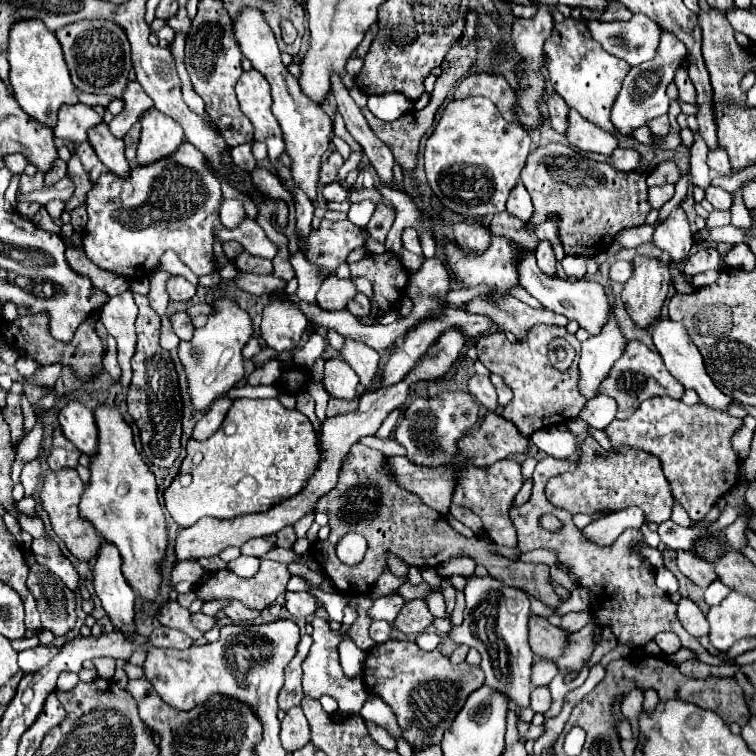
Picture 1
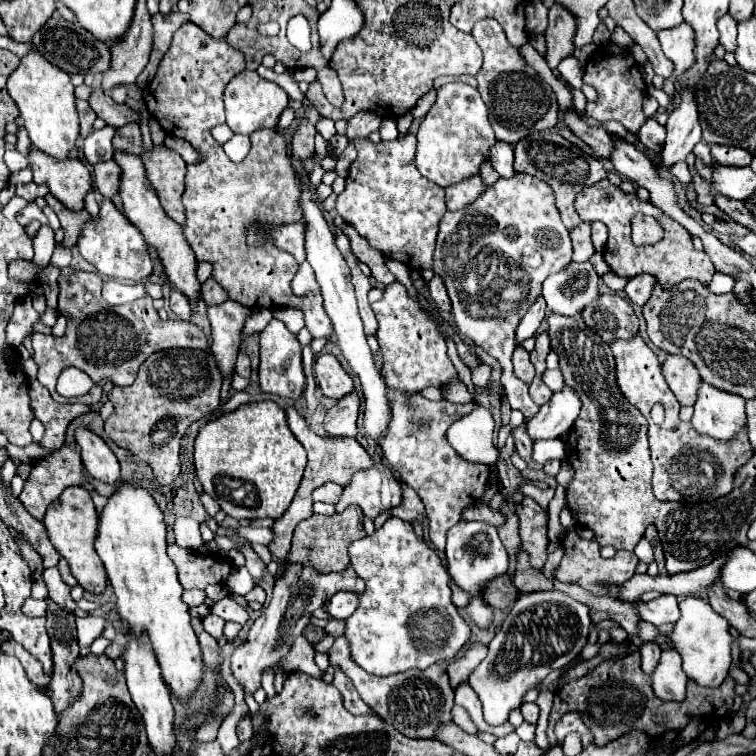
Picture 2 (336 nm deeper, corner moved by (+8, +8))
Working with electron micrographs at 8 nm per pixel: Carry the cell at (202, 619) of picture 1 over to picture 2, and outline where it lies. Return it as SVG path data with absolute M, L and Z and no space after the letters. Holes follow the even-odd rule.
M226 596L226 598L218 600L218 602L214 604L214 608L212 608L212 614L218 614L220 618L238 622L238 624L242 624L242 626L244 626L244 624L248 622L248 618L250 618L248 610L246 610L234 596Z

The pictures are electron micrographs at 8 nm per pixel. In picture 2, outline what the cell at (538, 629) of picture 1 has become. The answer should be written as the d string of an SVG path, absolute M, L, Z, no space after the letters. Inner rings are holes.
M506 574L492 578L482 588L482 600L500 610L506 610L516 600L516 594L518 594L518 590L514 588L514 584L508 580Z

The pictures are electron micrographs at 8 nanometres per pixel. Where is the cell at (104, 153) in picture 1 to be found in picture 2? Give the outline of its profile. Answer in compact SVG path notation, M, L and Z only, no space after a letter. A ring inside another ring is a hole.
M114 154L114 160L120 164L120 168L124 172L124 180L120 182L118 196L124 202L126 218L142 232L144 240L158 252L158 258L160 258L160 262L164 266L164 272L166 272L168 280L170 280L170 284L176 290L180 290L190 300L190 306L196 310L198 300L202 300L202 296L200 296L200 282L198 282L198 276L196 276L196 264L198 262L196 262L194 250L190 248L190 244L184 238L182 226L176 224L164 212L164 208L162 208L162 204L158 200L156 190L152 188L152 184L146 178L146 168L144 168L140 156L116 156Z

